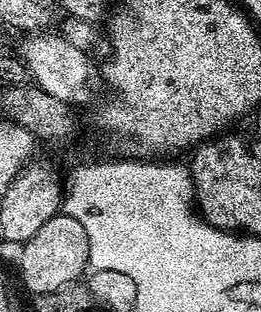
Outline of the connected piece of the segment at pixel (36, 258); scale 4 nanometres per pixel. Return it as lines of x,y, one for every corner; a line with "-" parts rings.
59,212
52,216
32,236
32,240
21,243
22,272
21,285
31,295
52,293
70,282
77,282
87,273
90,257
88,256
88,236
84,228
72,216

